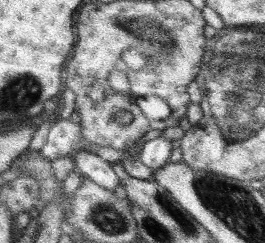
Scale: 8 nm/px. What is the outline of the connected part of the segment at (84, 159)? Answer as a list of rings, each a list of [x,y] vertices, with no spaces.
[[[79,150],[73,153],[75,170],[87,179],[108,190],[121,188],[121,183],[115,172],[113,163],[105,161],[101,156]]]

